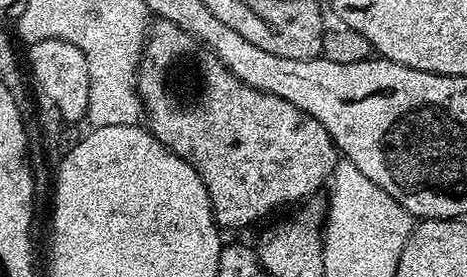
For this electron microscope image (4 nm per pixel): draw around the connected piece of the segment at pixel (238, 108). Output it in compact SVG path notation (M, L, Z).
M162 20L152 21L147 32L147 41L143 43L143 55L139 58L139 72L135 79L135 87L138 88L139 98L143 102L146 129L150 130L151 135L166 150L173 152L181 160L185 160L195 169L197 176L201 176L201 184L205 184L205 192L209 192L215 225L224 231L243 230L246 226L253 225L258 218L265 217L270 210L277 206L283 206L286 202L300 201L299 203L302 203L311 195L318 195L328 185L333 168L339 163L341 157L339 151L335 149L335 141L329 136L329 132L325 132L325 128L321 124L317 124L317 120L313 120L313 116L298 110L289 100L281 100L281 96L273 96L269 92L258 90L237 80L237 76L233 76L233 72L229 72L218 58L214 56L195 58L198 50L201 50L200 43L195 41L192 34L185 32L177 24Z

